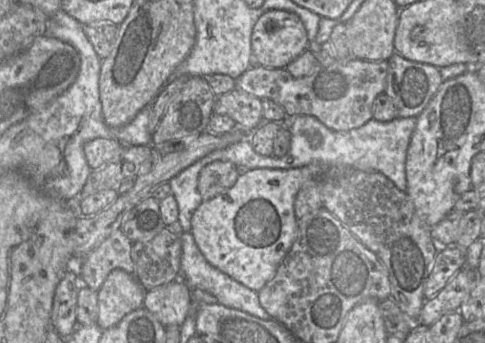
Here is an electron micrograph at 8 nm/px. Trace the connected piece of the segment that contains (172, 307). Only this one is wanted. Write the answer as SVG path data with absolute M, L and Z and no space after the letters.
M180 278L145 293L146 308L165 327L181 326L191 308L192 289Z

